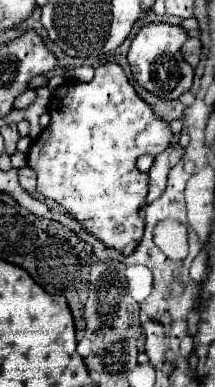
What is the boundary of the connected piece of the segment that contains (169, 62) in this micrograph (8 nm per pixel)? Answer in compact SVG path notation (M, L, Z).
M173 24L143 26L133 38L127 54L135 82L143 86L147 92L165 100L175 100L183 92L187 92L193 84L193 68L181 56L181 44L185 40L187 40L187 32L181 26L173 26Z

